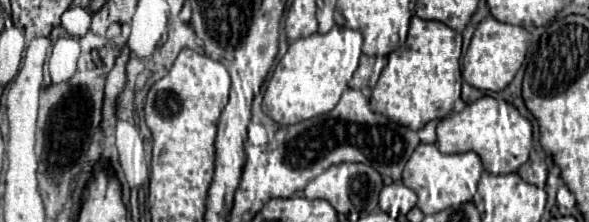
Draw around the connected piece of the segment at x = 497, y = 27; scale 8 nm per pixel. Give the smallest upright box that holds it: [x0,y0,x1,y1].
[463,16,531,92]

